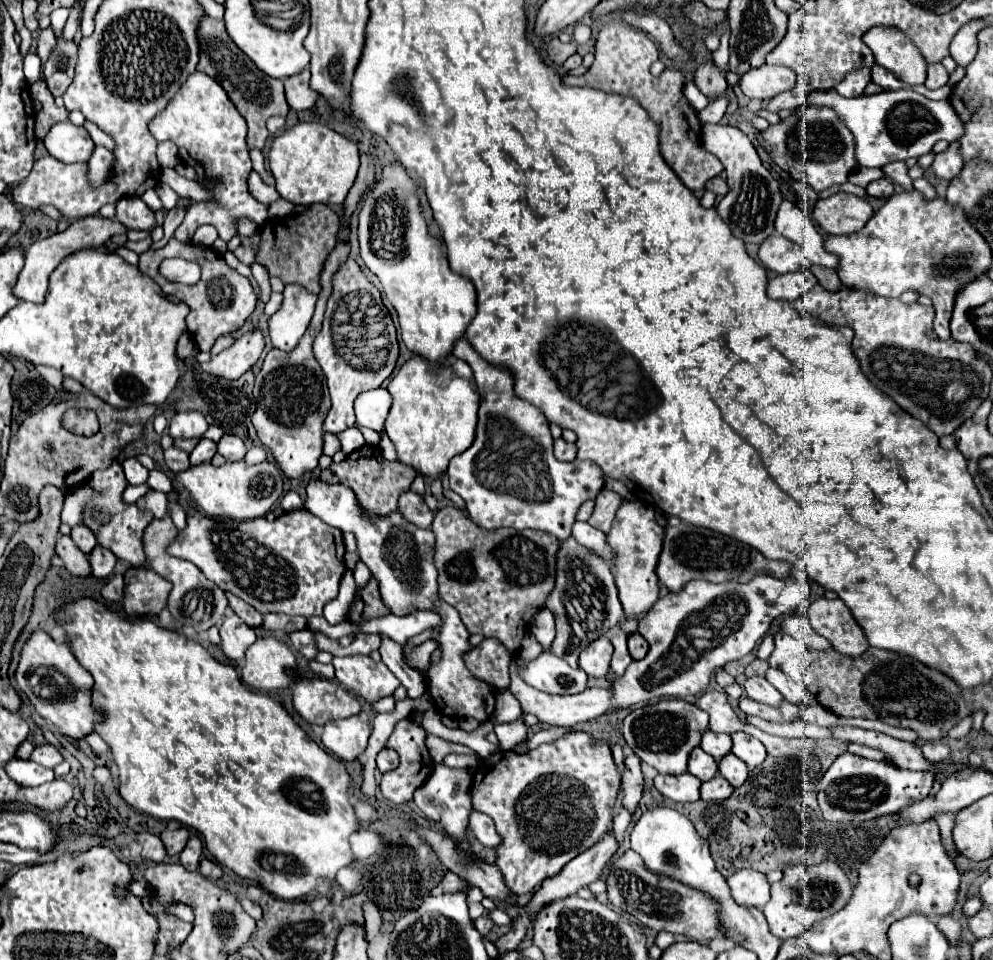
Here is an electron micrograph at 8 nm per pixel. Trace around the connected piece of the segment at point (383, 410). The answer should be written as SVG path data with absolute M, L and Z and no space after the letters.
M384 386L362 392L354 402L356 424L380 432L384 428L384 420L388 416L390 404L392 404L392 396Z

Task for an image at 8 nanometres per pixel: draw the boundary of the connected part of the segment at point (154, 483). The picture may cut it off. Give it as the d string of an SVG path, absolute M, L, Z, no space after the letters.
M150 470L148 486L154 488L154 490L170 490L170 488L172 488L172 482L170 482L170 478L168 478L164 472L160 472L160 470Z

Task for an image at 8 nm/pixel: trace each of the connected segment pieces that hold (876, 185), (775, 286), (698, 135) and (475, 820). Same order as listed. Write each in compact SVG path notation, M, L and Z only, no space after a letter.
M880 178L880 180L870 182L870 184L866 186L866 190L868 190L868 194L874 196L874 198L884 198L884 196L892 196L894 186L892 186L892 182L890 182L888 178Z
M798 270L798 272L790 272L790 274L780 274L780 276L770 280L768 296L774 298L774 300L796 302L802 294L806 294L816 284L818 284L818 280L810 270Z
M612 22L600 30L594 44L594 62L590 70L582 76L562 76L564 86L588 86L596 90L606 90L608 94L622 94L638 100L638 104L648 112L652 122L660 126L660 152L666 164L680 176L686 188L698 192L706 186L712 176L718 176L724 168L722 162L704 150L702 126L696 112L690 108L682 94L684 76L678 70L664 70L658 78L650 74L650 66L658 60L658 46L642 32L632 30L626 24Z
M470 812L470 832L472 836L482 842L488 848L496 848L500 844L500 836L494 828L494 820L490 820L490 816L486 816L484 812Z

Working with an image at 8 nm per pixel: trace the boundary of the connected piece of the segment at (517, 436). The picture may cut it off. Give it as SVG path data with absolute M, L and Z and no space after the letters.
M464 338L454 346L454 356L462 358L474 370L482 390L478 430L474 444L454 456L448 466L450 488L464 498L468 516L484 530L502 526L536 528L566 540L576 522L576 512L586 500L594 500L602 490L604 472L592 460L560 462L552 454L552 436L548 422L532 404L514 396L510 372L494 368L480 360Z

